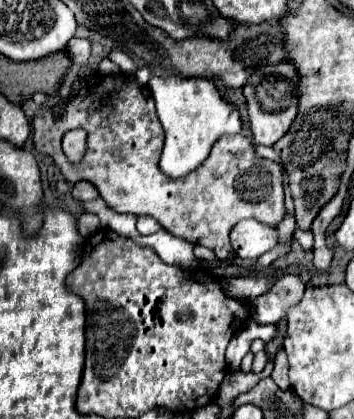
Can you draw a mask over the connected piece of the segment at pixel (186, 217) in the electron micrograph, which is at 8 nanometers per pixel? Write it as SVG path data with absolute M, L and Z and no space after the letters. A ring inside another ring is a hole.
M119 76L119 78L101 78L89 92L73 98L63 110L61 116L55 118L51 108L43 106L35 114L33 122L33 144L41 154L49 154L55 164L59 166L61 174L69 182L79 182L79 180L89 180L101 194L101 198L117 212L125 214L149 214L153 216L169 234L179 236L191 244L201 244L209 250L213 250L221 260L233 260L235 252L229 242L229 234L235 224L247 218L255 218L261 224L267 224L269 228L277 228L285 216L285 206L283 206L283 168L281 164L259 158L253 152L253 144L243 136L243 134L233 134L233 136L221 136L217 144L213 146L209 158L197 168L197 172L191 172L185 180L169 180L157 160L161 156L163 148L163 132L161 124L155 114L155 104L153 96L147 86L135 84L133 76ZM119 114L127 114L121 124L119 124ZM73 128L83 128L87 130L87 152L85 158L79 166L73 166L67 162L63 150L61 150L61 138L67 130Z

